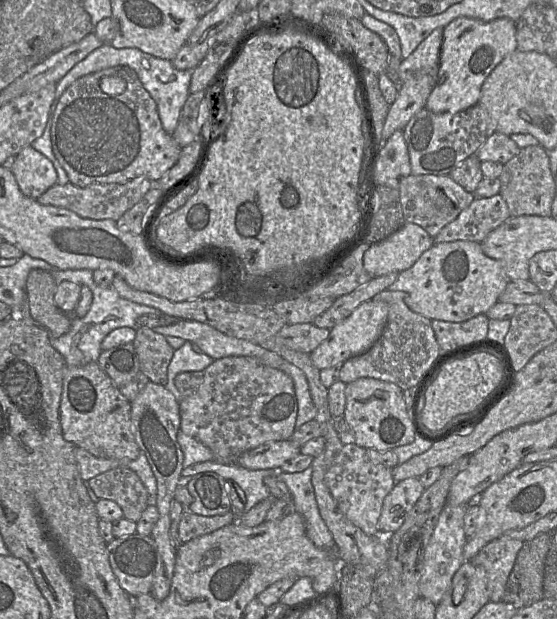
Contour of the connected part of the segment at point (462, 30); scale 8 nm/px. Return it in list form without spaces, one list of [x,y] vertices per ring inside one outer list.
[[[459,17],[444,28],[437,83],[426,102],[435,114],[457,113],[479,103],[481,88],[495,67],[516,51],[516,23],[509,18],[489,22]]]

